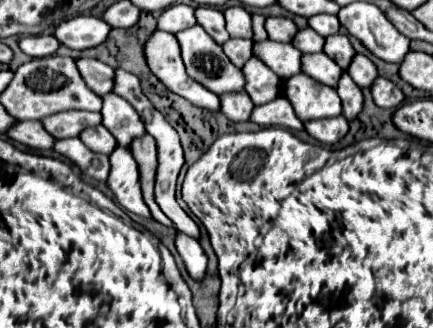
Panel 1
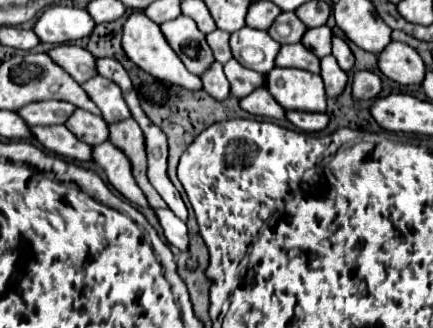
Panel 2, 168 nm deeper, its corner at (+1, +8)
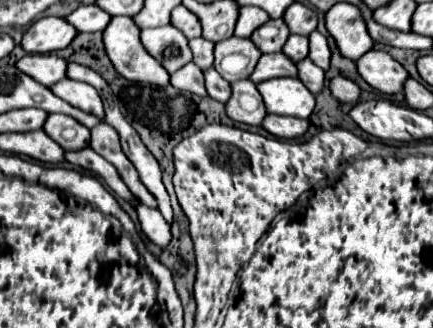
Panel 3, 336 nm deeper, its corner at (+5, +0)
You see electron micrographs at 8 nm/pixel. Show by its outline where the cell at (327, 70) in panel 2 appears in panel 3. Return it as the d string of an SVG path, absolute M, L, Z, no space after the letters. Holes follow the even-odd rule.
M309 58L301 60L297 68L299 68L299 80L317 96L325 86L325 72L317 68L317 64L313 64Z

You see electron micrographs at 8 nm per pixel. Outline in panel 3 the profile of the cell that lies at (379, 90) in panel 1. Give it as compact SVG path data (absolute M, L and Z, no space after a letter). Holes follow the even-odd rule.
M337 76L331 80L331 94L339 100L339 102L349 102L349 104L355 104L359 102L361 98L361 88L349 80L349 78L343 78L343 76Z

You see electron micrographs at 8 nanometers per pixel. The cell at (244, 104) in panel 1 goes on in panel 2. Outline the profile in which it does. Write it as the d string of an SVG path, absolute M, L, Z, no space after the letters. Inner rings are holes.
M219 62L211 64L211 68L207 68L207 72L203 72L201 78L201 84L203 84L203 90L207 94L211 94L215 100L225 100L229 96L229 82L223 74L223 66Z

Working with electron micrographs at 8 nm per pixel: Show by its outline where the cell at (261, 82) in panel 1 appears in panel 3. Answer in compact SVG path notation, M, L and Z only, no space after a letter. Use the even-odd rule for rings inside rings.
M209 68L203 74L205 74L205 88L209 96L225 104L231 98L231 84L225 78L221 78L221 74L215 68Z

